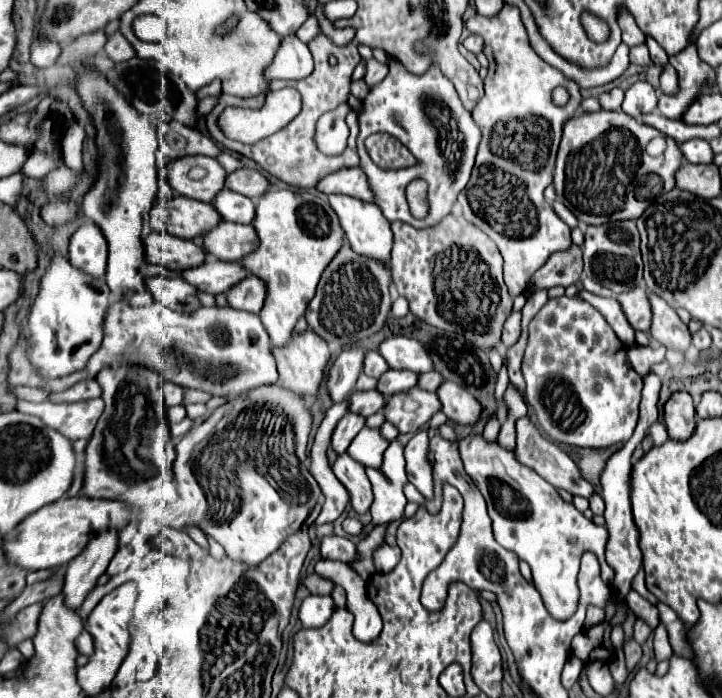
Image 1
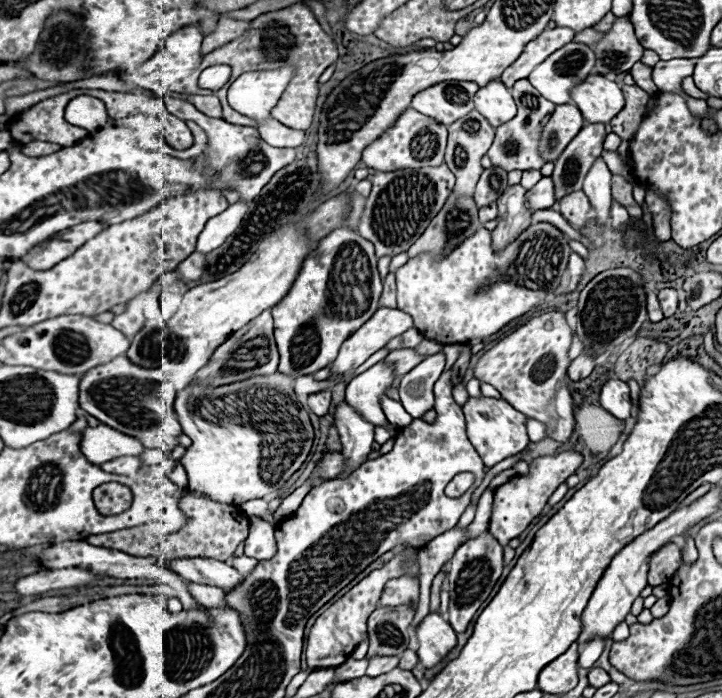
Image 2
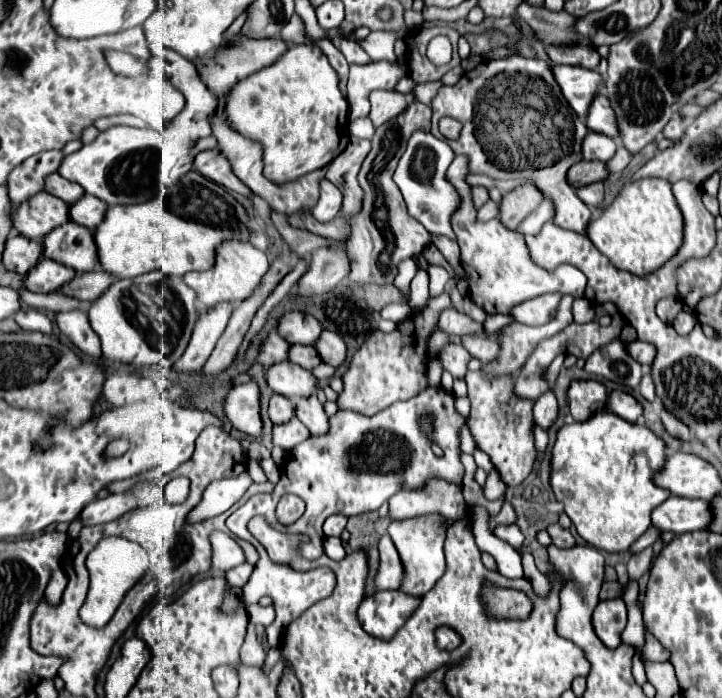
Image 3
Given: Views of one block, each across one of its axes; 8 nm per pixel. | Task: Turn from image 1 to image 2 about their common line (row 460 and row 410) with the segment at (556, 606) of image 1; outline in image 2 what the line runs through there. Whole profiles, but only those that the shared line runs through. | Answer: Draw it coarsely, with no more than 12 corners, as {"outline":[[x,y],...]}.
{"outline":[[470,398],[468,438],[492,468],[522,452],[528,416],[504,398]]}

